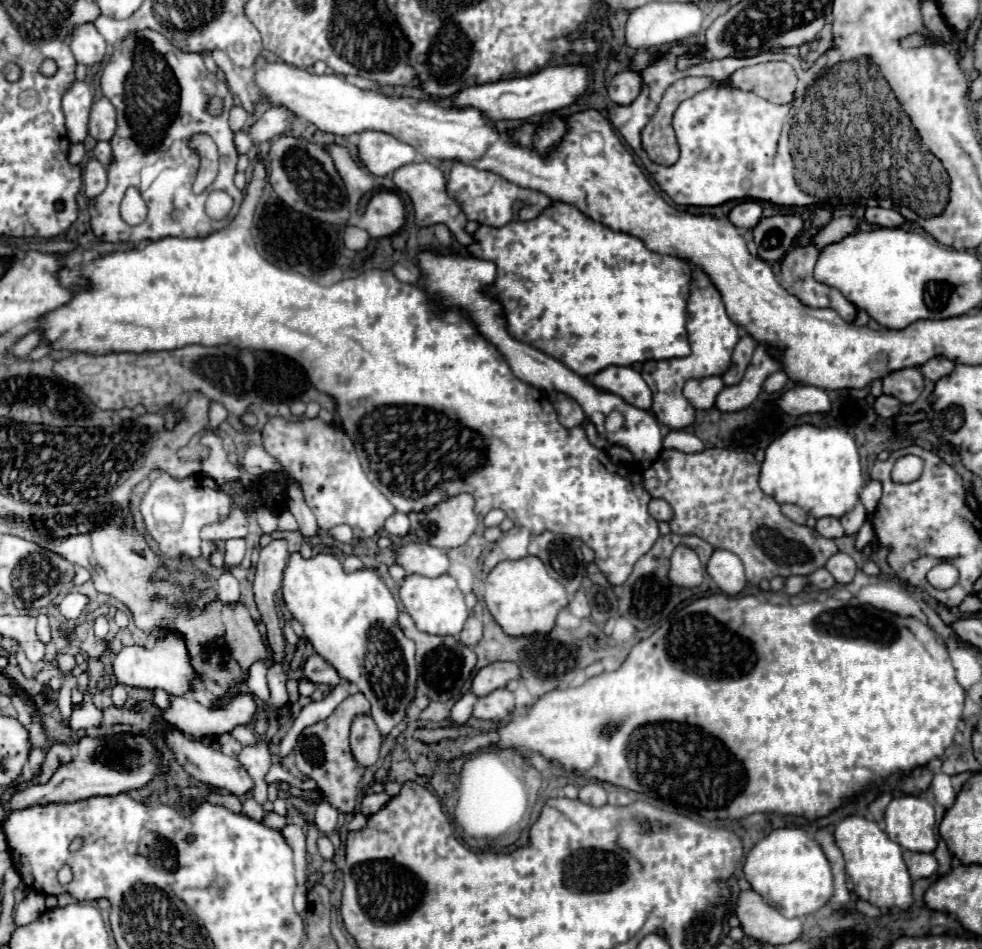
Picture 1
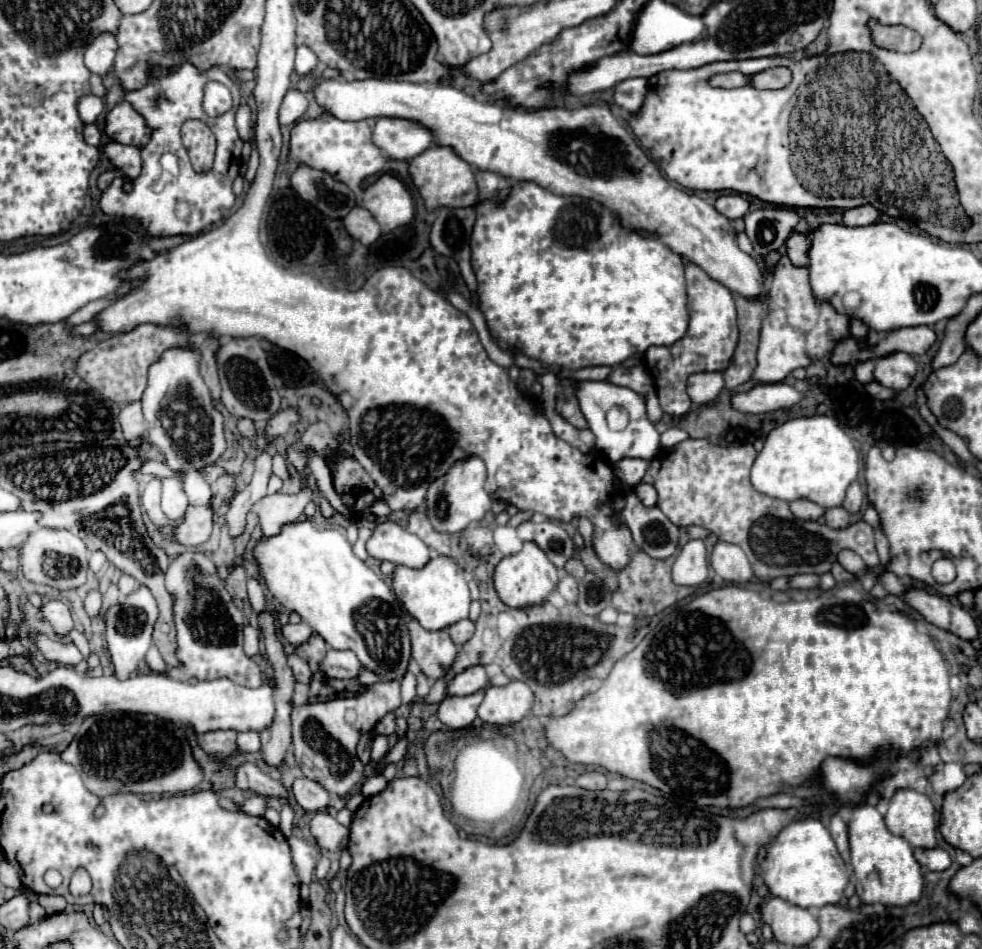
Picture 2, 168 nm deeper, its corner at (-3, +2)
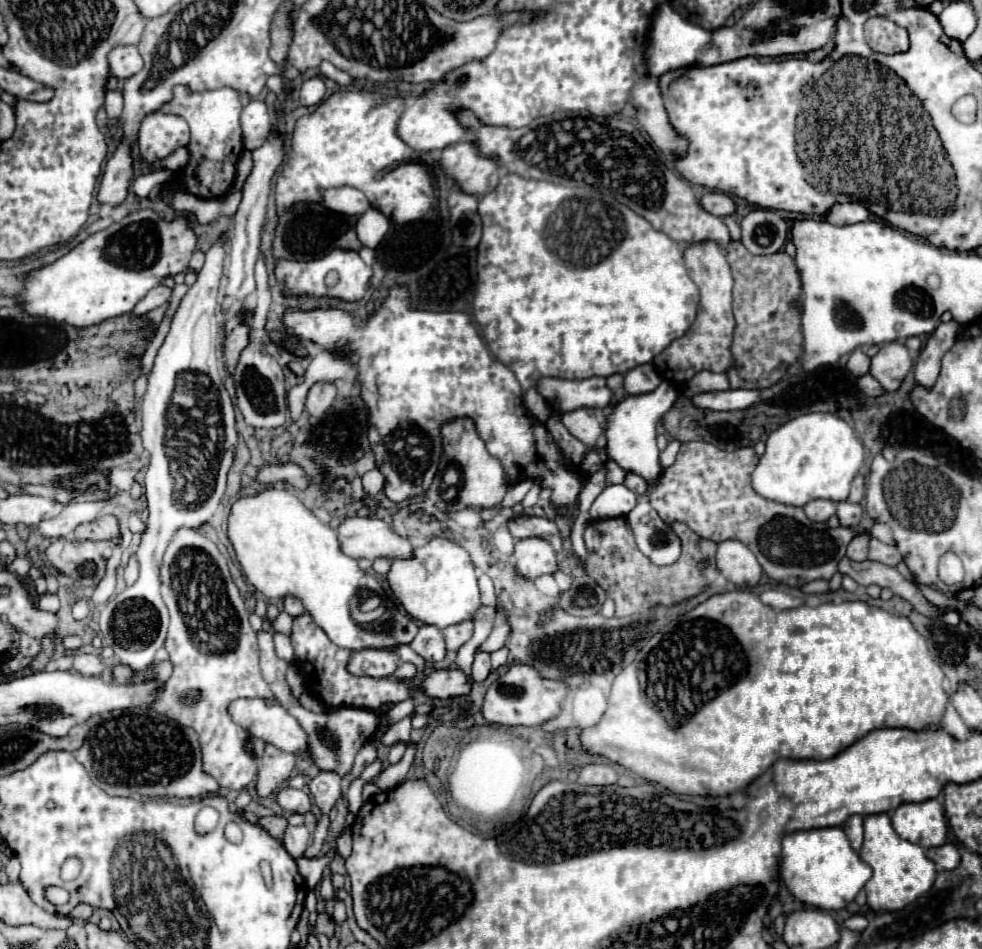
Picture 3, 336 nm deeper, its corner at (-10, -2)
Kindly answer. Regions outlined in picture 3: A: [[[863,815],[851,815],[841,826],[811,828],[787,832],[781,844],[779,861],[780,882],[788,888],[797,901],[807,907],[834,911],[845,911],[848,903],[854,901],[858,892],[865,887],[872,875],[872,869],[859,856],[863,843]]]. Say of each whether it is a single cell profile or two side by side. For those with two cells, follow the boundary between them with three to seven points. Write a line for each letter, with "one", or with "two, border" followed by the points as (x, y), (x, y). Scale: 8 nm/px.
A: two, border (841, 826), (848, 837), (850, 846), (858, 852)

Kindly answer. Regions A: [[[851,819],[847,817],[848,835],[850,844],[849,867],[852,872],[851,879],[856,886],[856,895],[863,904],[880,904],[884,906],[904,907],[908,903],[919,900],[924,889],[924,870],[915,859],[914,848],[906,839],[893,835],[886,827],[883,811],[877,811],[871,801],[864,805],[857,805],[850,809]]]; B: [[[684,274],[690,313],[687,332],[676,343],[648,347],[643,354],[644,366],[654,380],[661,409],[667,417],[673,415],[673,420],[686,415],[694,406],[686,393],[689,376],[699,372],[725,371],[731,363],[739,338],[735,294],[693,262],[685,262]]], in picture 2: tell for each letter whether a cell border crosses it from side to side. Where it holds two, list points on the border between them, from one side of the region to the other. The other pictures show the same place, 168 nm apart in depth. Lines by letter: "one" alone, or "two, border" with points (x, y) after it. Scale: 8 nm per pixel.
A: one
B: one

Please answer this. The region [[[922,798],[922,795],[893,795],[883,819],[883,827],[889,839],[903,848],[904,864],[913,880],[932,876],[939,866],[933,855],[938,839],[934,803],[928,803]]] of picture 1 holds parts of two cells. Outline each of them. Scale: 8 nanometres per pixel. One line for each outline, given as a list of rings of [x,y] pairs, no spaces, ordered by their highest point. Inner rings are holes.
[[[912,794],[893,795],[885,809],[883,827],[889,839],[895,841],[903,850],[917,853],[933,853],[937,848],[938,831],[934,803],[924,801],[924,796]]]
[[[903,850],[904,864],[907,865],[908,874],[913,880],[928,878],[938,868],[937,859],[933,853],[917,853]]]

